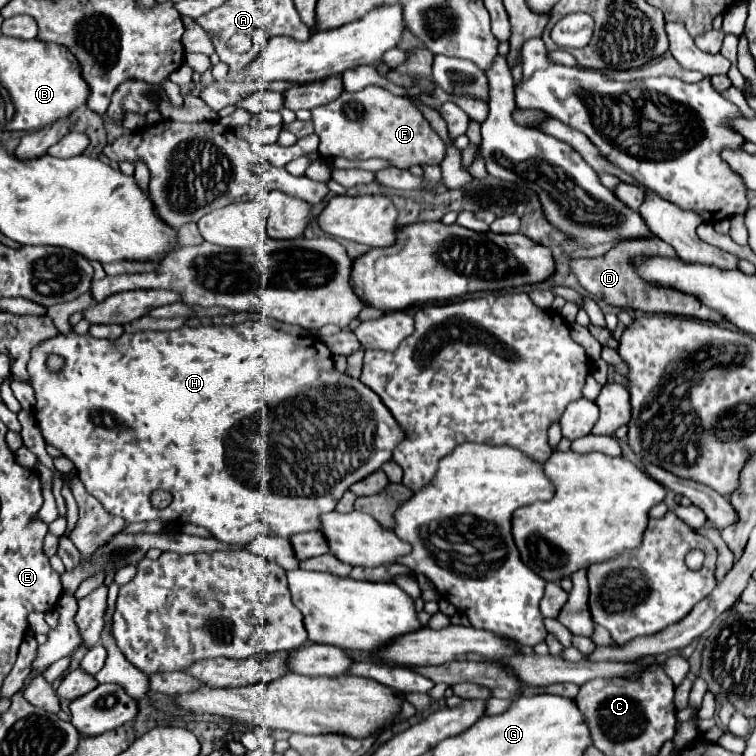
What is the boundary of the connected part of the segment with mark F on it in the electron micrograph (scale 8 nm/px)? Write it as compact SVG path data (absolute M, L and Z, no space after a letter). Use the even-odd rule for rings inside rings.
M368 85L356 93L342 93L338 99L312 109L312 121L320 137L318 153L322 159L330 161L334 157L344 159L386 159L402 169L414 165L440 165L446 155L446 145L438 133L430 127L418 107L408 97L396 97L390 91Z

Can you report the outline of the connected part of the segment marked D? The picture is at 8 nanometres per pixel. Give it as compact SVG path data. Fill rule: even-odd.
M646 237L646 239L628 239L618 243L616 247L612 247L604 257L594 257L594 259L572 259L572 271L578 277L580 285L594 297L604 299L608 305L614 307L622 307L622 309L638 309L642 313L654 315L654 313L670 313L670 315L684 315L684 317L694 317L694 319L702 319L702 321L724 321L722 315L714 309L704 307L698 299L682 295L678 291L672 289L656 289L656 287L648 287L646 283L642 283L642 279L634 273L634 267L630 267L630 259L634 259L636 255L672 255L676 257L676 251L656 239L656 237Z

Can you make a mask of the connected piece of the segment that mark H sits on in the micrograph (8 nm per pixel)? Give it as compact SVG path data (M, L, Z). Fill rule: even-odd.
M246 321L240 325L206 325L206 327L180 327L176 331L142 331L142 333L122 333L118 339L96 339L92 335L76 335L70 331L68 335L54 335L34 347L32 357L28 361L30 383L36 391L36 421L44 439L56 445L76 467L78 477L82 479L86 491L96 497L104 509L112 515L126 519L128 523L136 521L152 521L164 519L176 525L194 523L206 527L216 539L222 543L250 543L256 535L280 535L290 537L302 531L314 531L320 527L318 517L322 513L334 511L338 499L348 487L366 475L380 469L386 461L392 459L394 447L400 439L406 439L406 431L398 427L398 421L390 415L380 397L368 389L358 379L348 377L346 373L338 373L332 363L332 353L318 337L296 337L284 331L270 327L264 321ZM48 355L60 355L64 365L60 371L50 371L46 361ZM156 489L164 489L172 493L172 503L166 509L154 509L150 505L150 493Z

